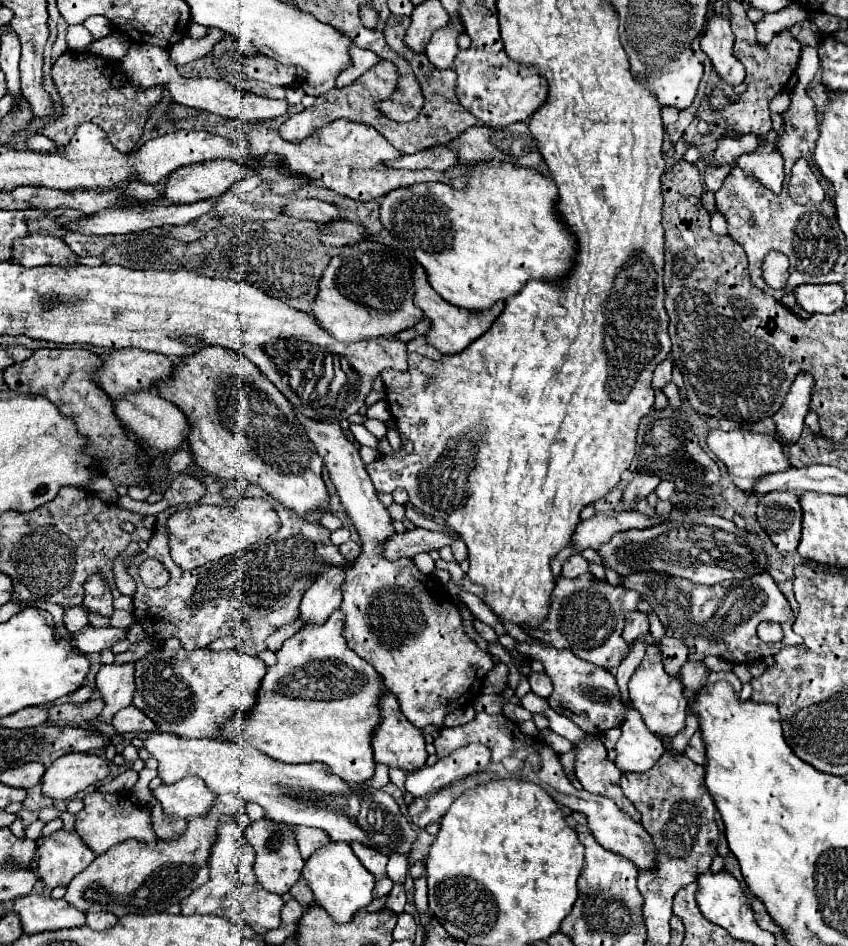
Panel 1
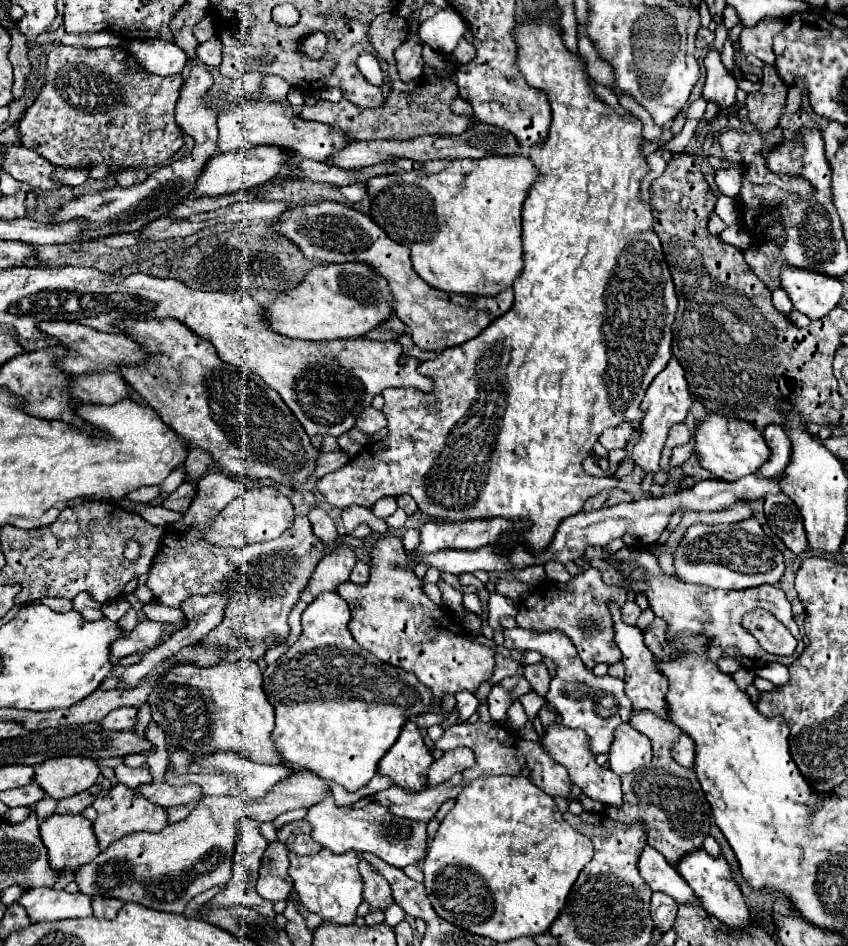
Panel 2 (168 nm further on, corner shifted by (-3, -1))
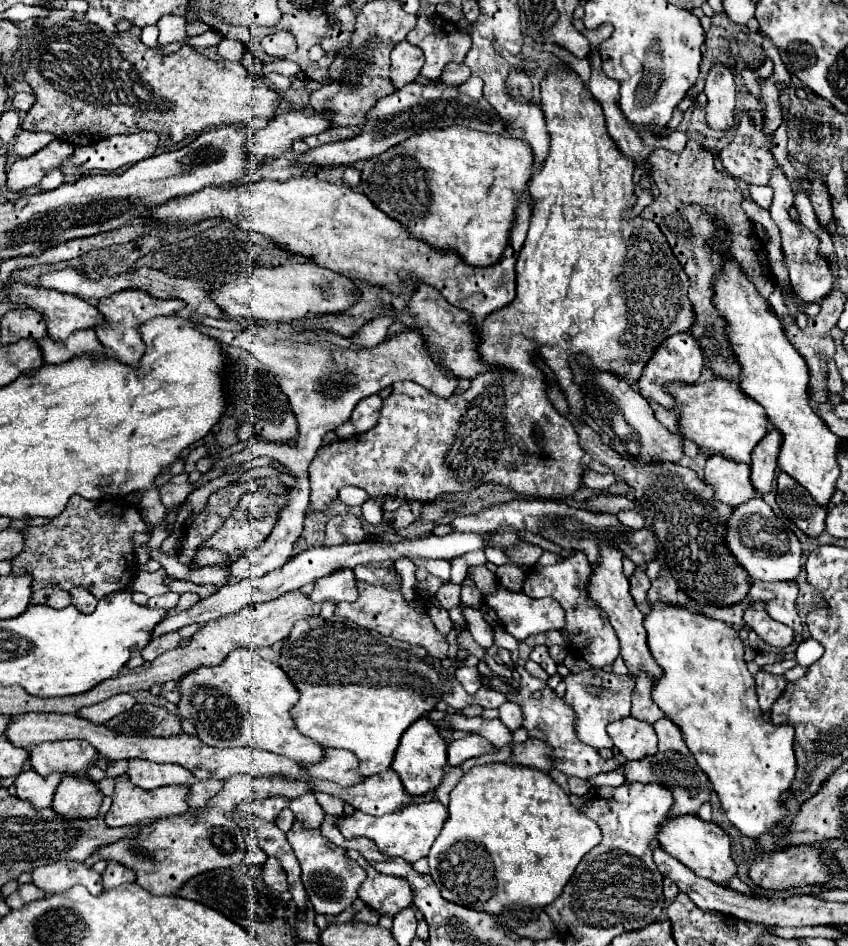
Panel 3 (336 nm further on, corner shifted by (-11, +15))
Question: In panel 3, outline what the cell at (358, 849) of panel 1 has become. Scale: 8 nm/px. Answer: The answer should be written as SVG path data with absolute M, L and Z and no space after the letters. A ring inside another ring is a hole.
M354 850L352 856L366 872L366 880L360 884L358 896L374 910L382 914L398 914L400 910L412 906L412 890L410 884L404 878L386 876L382 872L376 872L360 852Z

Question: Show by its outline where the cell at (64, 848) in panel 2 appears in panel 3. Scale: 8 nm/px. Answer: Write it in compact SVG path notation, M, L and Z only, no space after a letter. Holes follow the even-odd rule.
M64 776L52 802L52 810L58 816L70 820L92 820L98 816L102 804L102 794L90 778Z

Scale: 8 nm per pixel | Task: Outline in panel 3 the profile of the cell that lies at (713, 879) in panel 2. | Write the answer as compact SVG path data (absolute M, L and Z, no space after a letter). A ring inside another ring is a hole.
M680 816L680 820L666 820L658 832L658 842L670 856L680 860L700 878L708 878L720 886L726 886L728 880L738 874L738 866L732 860L728 834L718 824L704 822L700 816Z

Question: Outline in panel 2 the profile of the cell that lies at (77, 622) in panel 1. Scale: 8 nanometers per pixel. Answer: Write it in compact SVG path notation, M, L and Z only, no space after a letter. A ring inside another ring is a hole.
M42 598L40 602L44 606L56 610L56 612L68 612L68 610L72 610L72 602L66 600L66 598Z

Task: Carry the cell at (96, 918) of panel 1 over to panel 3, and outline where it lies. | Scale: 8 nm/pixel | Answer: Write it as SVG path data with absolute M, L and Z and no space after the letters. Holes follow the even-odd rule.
M110 862L102 874L104 878L104 890L112 890L120 884L128 884L128 882L134 882L136 880L136 874L130 870L130 868L124 868L122 864L116 864L116 862Z

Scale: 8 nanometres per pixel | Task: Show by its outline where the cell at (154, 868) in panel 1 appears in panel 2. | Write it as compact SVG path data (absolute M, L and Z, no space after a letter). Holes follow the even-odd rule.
M290 764L290 768L294 768L294 774L276 784L264 800L248 800L246 796L204 796L182 822L168 824L160 832L138 832L116 840L92 862L78 868L76 882L80 892L88 896L120 898L126 902L138 902L152 910L182 914L194 896L230 880L238 820L254 818L262 822L264 818L264 822L270 822L288 810L310 808L330 792L328 784L316 776L316 772L296 768L294 764Z

